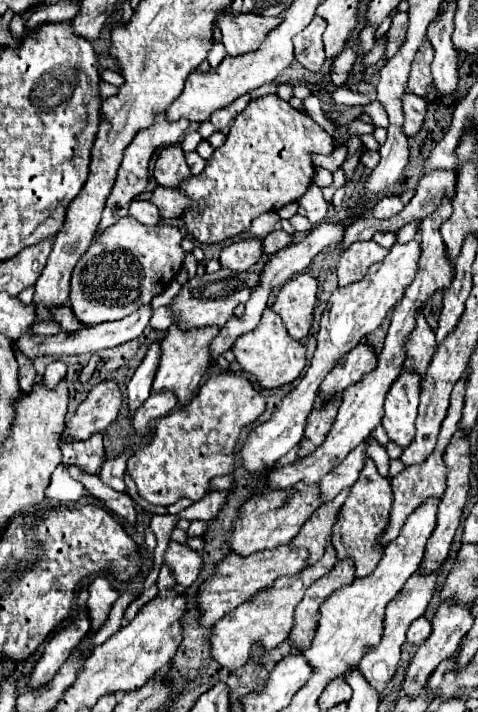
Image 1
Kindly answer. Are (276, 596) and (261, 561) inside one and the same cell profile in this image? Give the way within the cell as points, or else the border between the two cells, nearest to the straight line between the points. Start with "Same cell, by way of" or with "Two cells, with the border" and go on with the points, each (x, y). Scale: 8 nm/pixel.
Two cells, with the border (225, 615), (229, 614), (229, 611), (235, 610), (240, 604), (251, 602), (261, 591), (272, 587), (278, 578), (297, 574), (304, 570), (307, 565)

